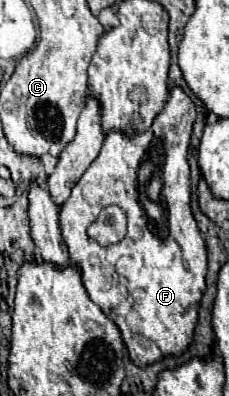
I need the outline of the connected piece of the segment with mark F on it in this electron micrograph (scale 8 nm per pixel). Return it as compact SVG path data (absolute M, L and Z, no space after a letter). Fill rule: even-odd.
M177 88L169 94L163 112L155 118L149 132L137 134L133 138L125 138L125 134L117 132L107 134L99 156L75 184L69 200L61 206L59 212L59 228L67 244L69 260L73 262L73 266L79 268L87 296L119 328L129 358L139 368L147 368L163 360L165 356L181 356L189 348L197 324L197 312L205 292L205 242L189 206L191 186L187 152L195 114L197 112L193 100L187 98L181 88ZM109 204L117 204L125 210L127 236L111 248L93 248L93 238L89 238L87 228L97 218L99 210Z

